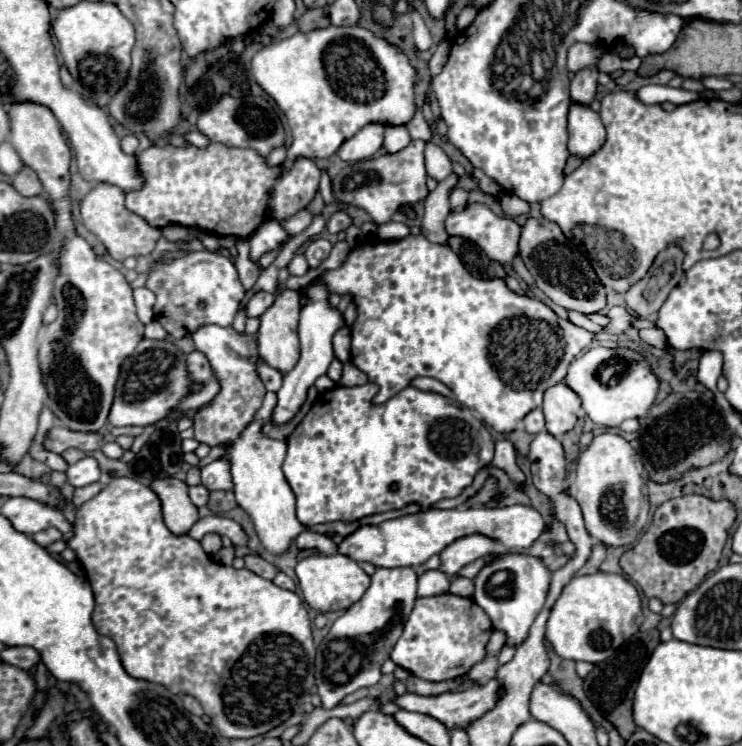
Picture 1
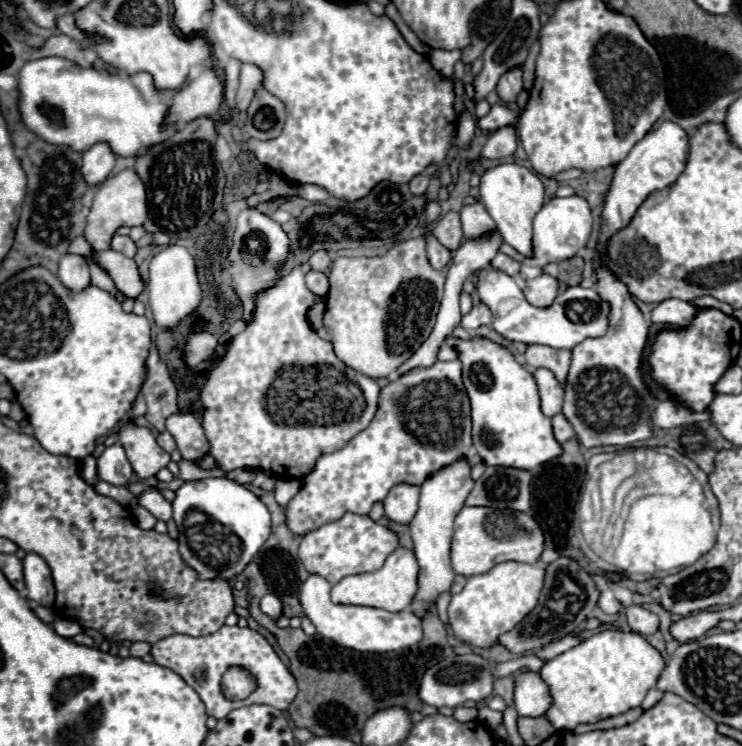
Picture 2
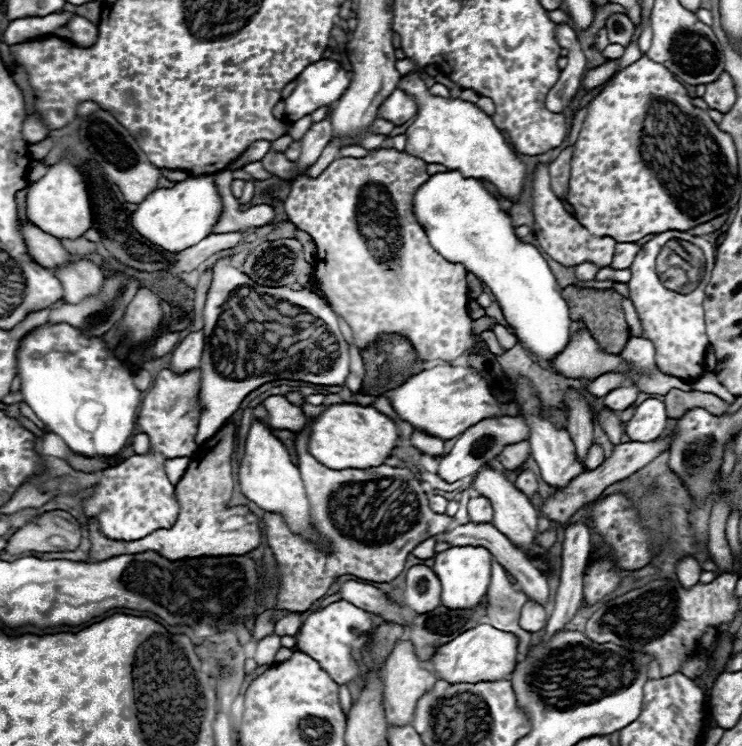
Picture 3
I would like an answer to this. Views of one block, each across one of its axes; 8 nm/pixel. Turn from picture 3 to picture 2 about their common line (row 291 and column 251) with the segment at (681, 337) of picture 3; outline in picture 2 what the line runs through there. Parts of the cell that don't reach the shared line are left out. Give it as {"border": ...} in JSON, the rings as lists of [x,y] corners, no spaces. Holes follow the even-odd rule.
{"border":[[[222,626],[218,632],[200,636],[200,638],[174,634],[174,636],[168,636],[164,640],[156,642],[152,646],[150,654],[156,664],[174,670],[188,686],[192,686],[198,692],[200,700],[204,702],[206,714],[214,716],[216,720],[228,716],[228,712],[232,712],[236,708],[250,706],[250,704],[268,704],[278,710],[286,710],[298,692],[294,676],[284,666],[284,662],[278,658],[274,648],[268,644],[268,640],[262,634],[258,634],[256,630],[250,630],[250,628]],[[234,664],[248,668],[258,680],[258,688],[252,692],[252,696],[248,696],[246,700],[240,700],[240,702],[228,702],[220,692],[222,674],[226,672],[228,666],[234,666]]]}

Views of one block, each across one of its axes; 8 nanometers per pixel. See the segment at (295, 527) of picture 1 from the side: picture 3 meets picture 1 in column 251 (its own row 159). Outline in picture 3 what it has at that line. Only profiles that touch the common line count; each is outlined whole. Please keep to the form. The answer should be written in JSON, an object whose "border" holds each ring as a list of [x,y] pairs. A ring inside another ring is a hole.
{"border":[[[416,72],[402,76],[398,88],[412,96],[418,106],[416,118],[406,130],[405,152],[422,158],[428,164],[442,164],[448,170],[460,170],[466,178],[484,178],[496,186],[498,194],[508,196],[510,200],[518,198],[528,170],[488,114],[484,114],[476,104],[460,98],[432,96]]]}

